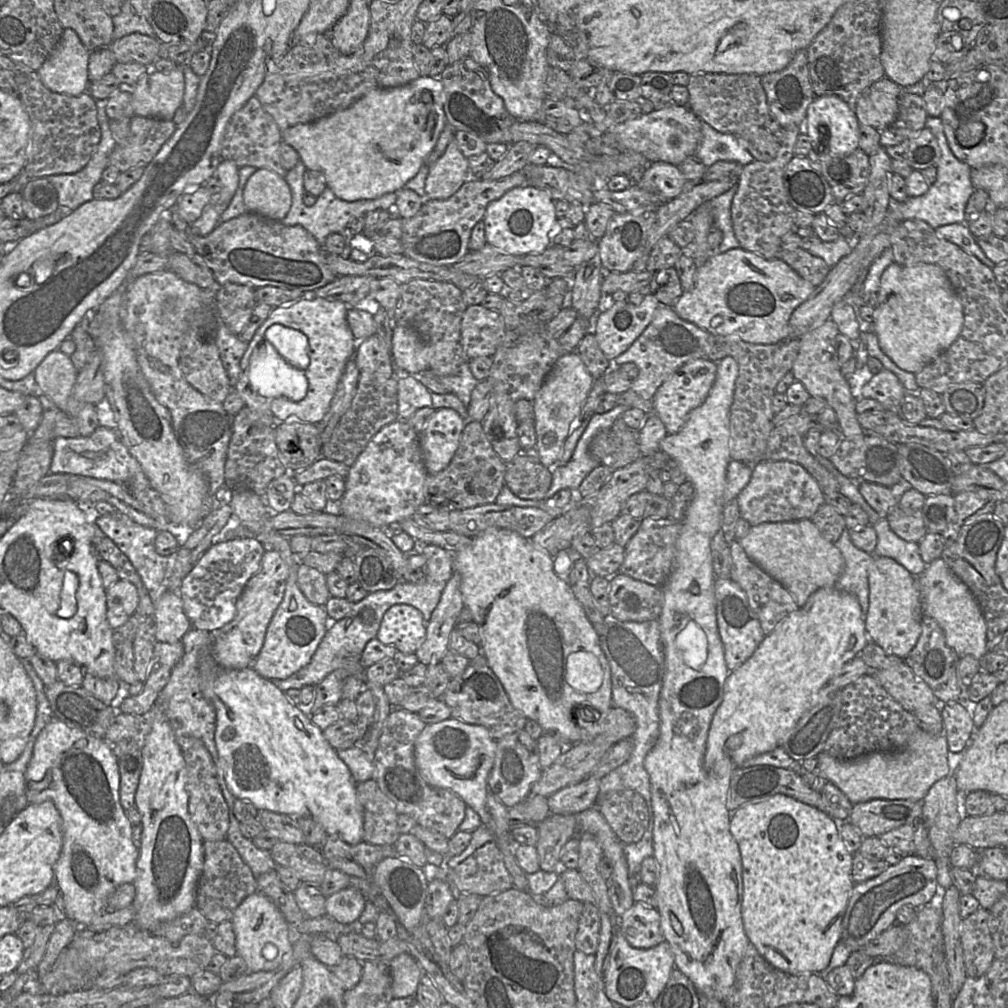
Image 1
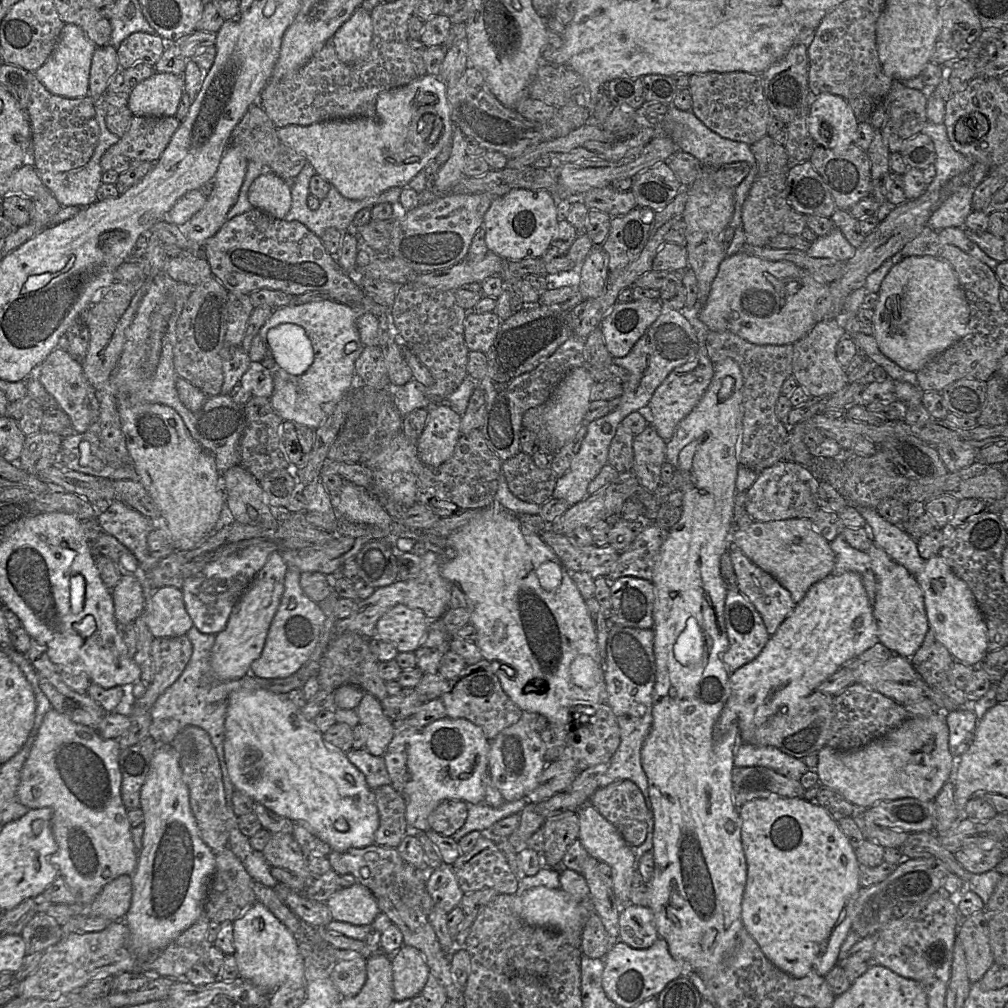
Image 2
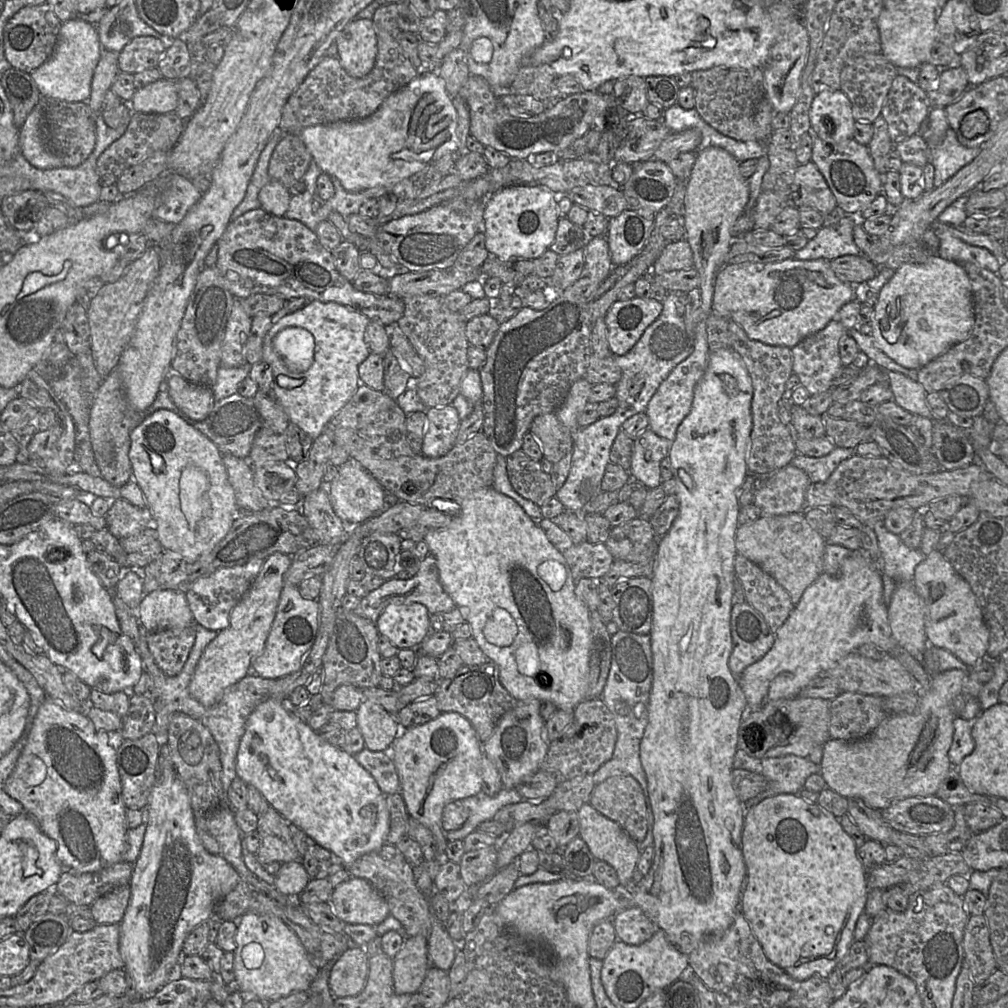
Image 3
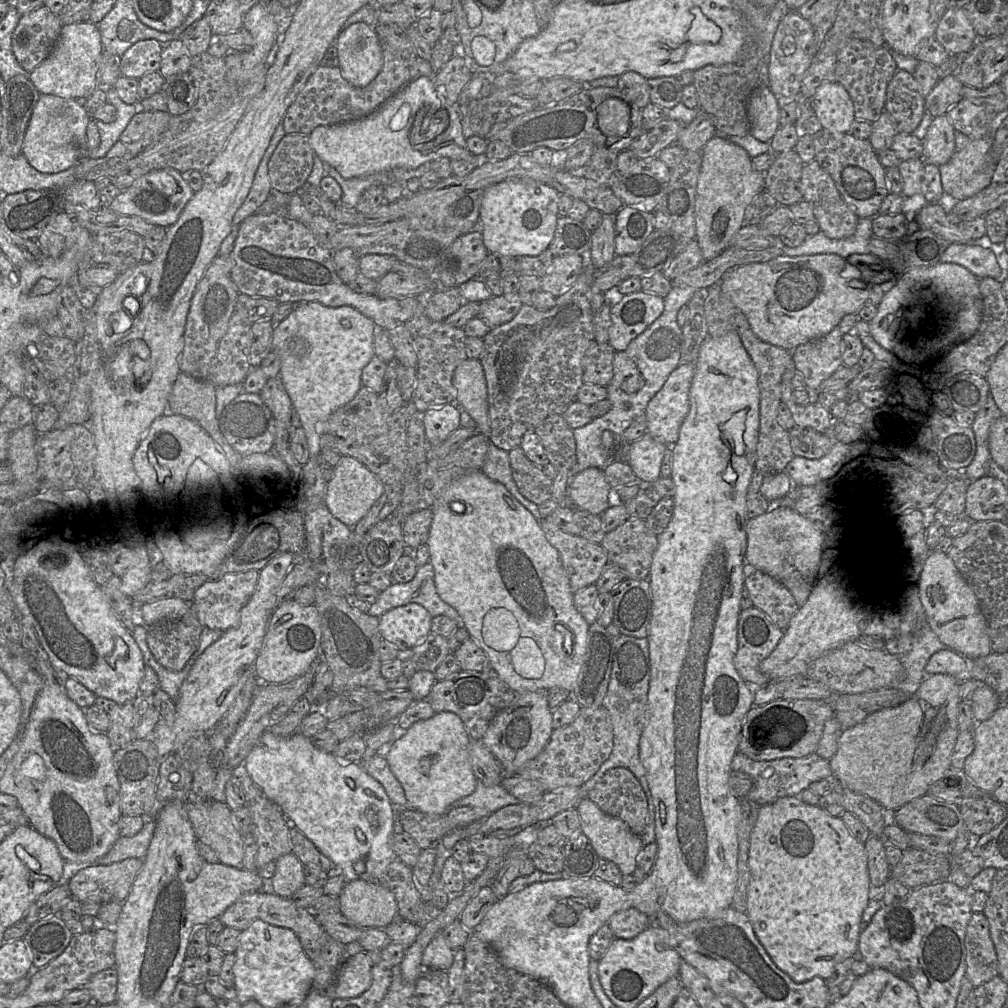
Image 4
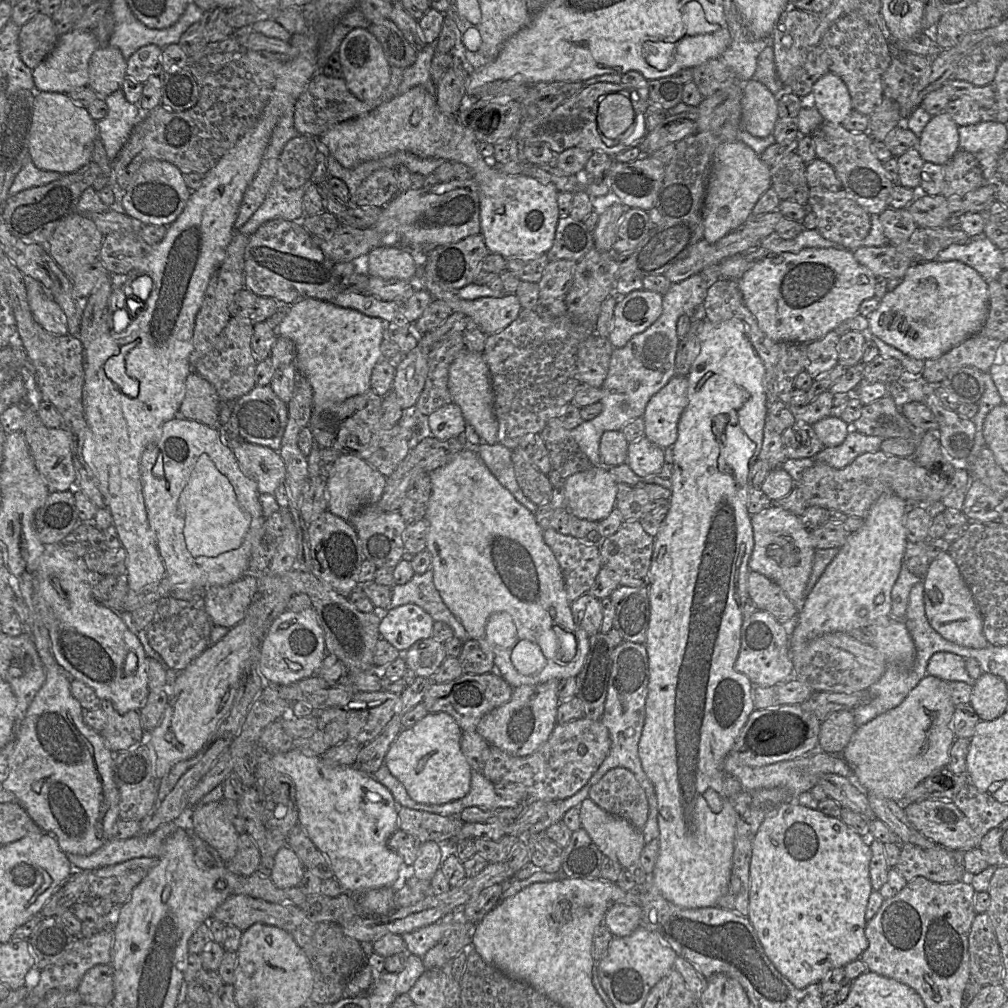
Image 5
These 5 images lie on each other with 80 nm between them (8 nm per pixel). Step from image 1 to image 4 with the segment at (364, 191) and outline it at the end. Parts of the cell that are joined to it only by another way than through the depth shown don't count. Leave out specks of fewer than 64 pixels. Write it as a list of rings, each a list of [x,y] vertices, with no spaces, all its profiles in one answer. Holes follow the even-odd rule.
[[[422,76],[407,83],[372,114],[360,120],[330,126],[318,126],[309,134],[309,142],[324,164],[335,168],[345,179],[367,176],[395,167],[416,169],[440,158],[473,160],[463,133],[461,117],[455,106],[446,105],[438,96],[434,77]]]

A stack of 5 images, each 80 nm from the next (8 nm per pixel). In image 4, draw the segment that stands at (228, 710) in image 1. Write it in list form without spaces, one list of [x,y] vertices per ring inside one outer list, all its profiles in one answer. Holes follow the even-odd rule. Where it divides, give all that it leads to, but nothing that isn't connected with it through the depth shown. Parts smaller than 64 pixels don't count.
[[[267,730],[261,735],[257,744],[246,757],[243,767],[264,796],[280,807],[289,823],[298,828],[302,834],[312,841],[313,844],[330,859],[334,867],[341,870],[341,875],[343,875],[346,882],[357,879],[379,882],[379,879],[385,874],[388,866],[398,858],[396,853],[390,847],[390,839],[394,829],[394,807],[383,786],[367,773],[360,762],[341,764],[339,760],[342,759],[337,758],[332,753],[326,753],[317,749],[312,744],[310,738],[304,736],[300,732],[288,737],[279,737]]]

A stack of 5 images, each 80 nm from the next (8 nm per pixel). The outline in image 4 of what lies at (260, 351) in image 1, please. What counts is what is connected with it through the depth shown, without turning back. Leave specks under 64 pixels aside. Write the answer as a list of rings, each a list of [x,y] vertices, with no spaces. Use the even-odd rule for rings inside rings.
[[[317,301],[299,303],[298,307],[273,328],[272,352],[281,359],[279,377],[287,391],[294,410],[294,417],[305,431],[309,459],[321,456],[321,435],[323,423],[338,408],[351,401],[362,386],[363,368],[374,357],[375,323],[351,306],[329,307]],[[293,339],[302,339],[307,343],[305,353],[295,354]]]

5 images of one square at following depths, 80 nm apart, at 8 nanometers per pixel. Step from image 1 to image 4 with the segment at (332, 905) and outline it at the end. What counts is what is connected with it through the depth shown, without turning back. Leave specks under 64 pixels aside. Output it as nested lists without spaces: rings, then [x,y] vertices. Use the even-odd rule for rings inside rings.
[[[346,882],[338,899],[340,913],[363,928],[385,928],[398,915],[394,894],[378,882]]]

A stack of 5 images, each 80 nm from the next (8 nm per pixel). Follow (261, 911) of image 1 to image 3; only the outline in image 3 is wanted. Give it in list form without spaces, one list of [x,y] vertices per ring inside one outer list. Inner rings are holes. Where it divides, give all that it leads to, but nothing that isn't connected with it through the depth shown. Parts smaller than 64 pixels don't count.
[[[247,911],[237,920],[235,935],[236,949],[234,951],[234,985],[241,993],[244,1003],[251,999],[271,1002],[295,992],[308,992],[311,983],[319,969],[308,959],[306,951],[297,935],[273,915]]]

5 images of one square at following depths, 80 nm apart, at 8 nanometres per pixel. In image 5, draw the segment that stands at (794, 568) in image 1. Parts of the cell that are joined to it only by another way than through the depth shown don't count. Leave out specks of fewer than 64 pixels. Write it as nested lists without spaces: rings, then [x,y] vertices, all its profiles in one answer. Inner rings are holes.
[[[776,505],[752,515],[751,526],[754,546],[749,559],[749,569],[779,585],[799,611],[806,598],[805,589],[816,551],[810,531],[804,527],[799,516]]]

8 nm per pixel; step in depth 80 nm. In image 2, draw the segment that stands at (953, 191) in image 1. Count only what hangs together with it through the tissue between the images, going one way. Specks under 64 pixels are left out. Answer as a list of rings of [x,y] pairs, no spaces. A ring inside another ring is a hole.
[[[928,120],[921,132],[928,135],[935,146],[936,175],[927,185],[927,191],[934,192],[941,189],[953,177],[968,170],[973,163],[968,157],[954,149],[944,123],[935,124]],[[962,187],[949,196],[931,215],[928,226],[936,231],[948,227],[963,227],[972,212],[972,198],[975,188]]]

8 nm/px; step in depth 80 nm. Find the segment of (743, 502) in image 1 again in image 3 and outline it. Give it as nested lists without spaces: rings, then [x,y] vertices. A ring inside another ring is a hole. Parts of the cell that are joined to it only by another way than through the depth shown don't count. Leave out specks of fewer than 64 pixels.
[[[789,464],[755,478],[753,504],[760,509],[761,516],[805,514],[806,490],[811,484],[808,475]]]

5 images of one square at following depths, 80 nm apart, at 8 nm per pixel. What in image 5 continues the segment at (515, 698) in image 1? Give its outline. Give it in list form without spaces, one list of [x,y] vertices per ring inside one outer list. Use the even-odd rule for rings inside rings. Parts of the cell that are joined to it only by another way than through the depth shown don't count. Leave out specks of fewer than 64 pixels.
[[[468,448],[431,472],[430,480],[432,490],[423,519],[428,524],[426,549],[431,554],[434,585],[469,637],[493,654],[494,669],[513,688],[577,677],[589,652],[589,635],[573,618],[561,567],[545,543],[544,530],[534,513],[499,483],[478,453]]]

